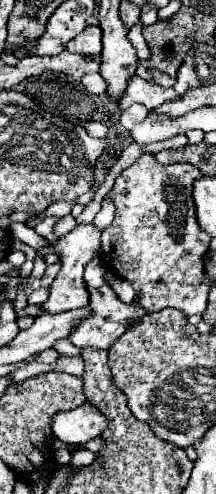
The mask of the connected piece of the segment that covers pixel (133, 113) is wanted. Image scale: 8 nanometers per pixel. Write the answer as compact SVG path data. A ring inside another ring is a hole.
M133 104L131 108L123 110L123 114L119 116L119 124L129 130L129 128L133 128L135 124L139 124L139 122L143 120L143 116L147 116L147 108L143 108L141 104Z

